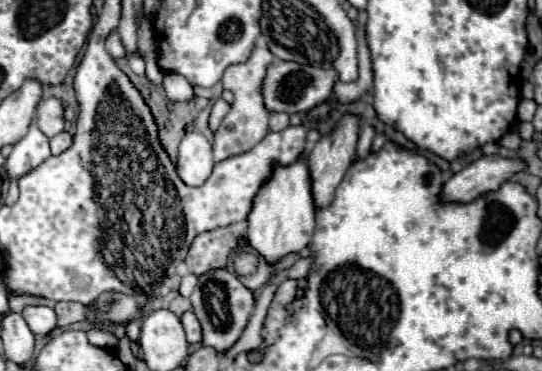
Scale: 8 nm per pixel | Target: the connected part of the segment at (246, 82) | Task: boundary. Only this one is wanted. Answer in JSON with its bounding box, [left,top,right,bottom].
[214,46,276,162]

